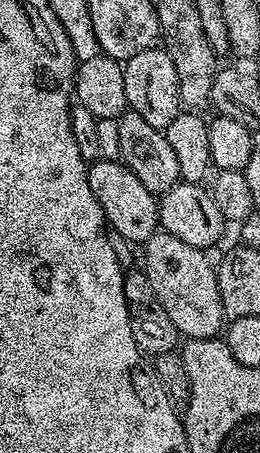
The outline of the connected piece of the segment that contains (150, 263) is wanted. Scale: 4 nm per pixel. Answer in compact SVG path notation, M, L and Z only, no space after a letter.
M162 229L145 242L143 252L143 271L178 334L187 339L217 337L224 328L226 316L219 296L216 268L211 261L209 263L208 254Z

